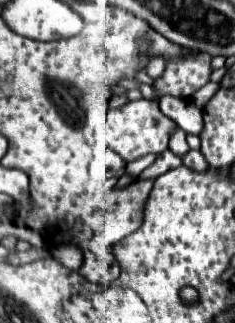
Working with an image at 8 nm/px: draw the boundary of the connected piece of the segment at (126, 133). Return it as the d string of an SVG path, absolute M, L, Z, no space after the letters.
M139 100L139 102L129 102L119 110L111 110L109 114L109 122L113 126L113 130L117 130L119 142L111 142L109 146L125 160L125 162L133 162L145 154L159 154L163 150L167 150L167 142L169 142L169 134L175 128L175 122L169 120L167 116L163 116L163 112L159 110L159 104L153 100Z

